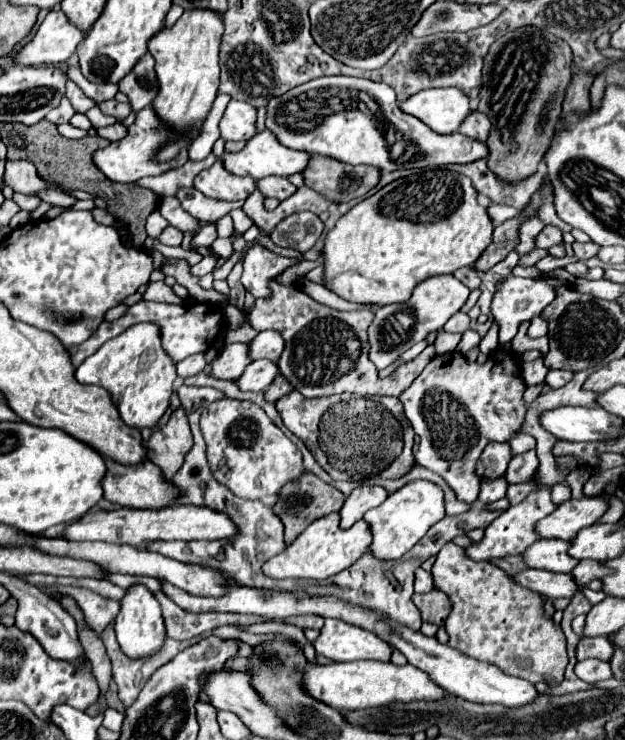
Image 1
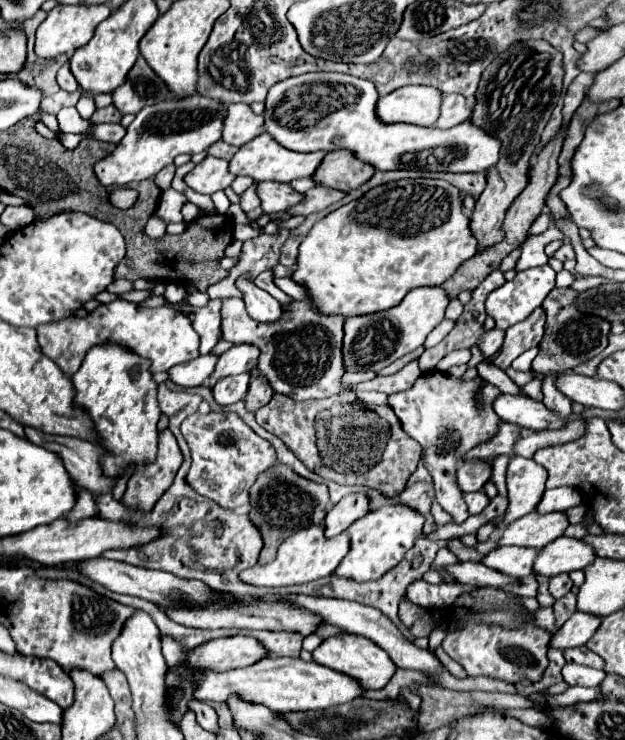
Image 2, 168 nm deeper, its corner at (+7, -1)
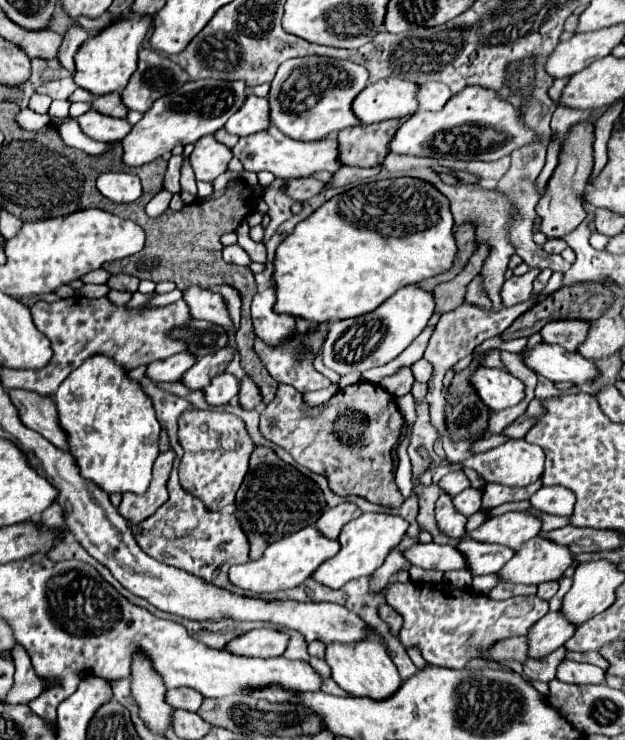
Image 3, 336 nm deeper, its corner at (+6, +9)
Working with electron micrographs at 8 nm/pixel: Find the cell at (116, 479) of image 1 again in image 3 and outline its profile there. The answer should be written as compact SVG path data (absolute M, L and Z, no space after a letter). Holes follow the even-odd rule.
M11 390L11 402L17 406L19 418L27 428L39 432L57 448L69 452L69 440L65 430L59 426L57 408L51 396L41 396L29 390Z

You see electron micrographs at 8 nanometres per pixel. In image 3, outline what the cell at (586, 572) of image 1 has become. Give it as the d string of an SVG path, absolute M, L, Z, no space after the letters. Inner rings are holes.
M543 582L539 584L539 590L537 590L537 596L541 596L543 600L551 600L553 594L559 590L559 582Z

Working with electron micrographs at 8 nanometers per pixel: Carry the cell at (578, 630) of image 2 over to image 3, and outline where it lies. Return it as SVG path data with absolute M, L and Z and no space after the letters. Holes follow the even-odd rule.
M549 612L529 628L529 656L543 658L563 646L573 634L575 626L563 616L563 612Z

